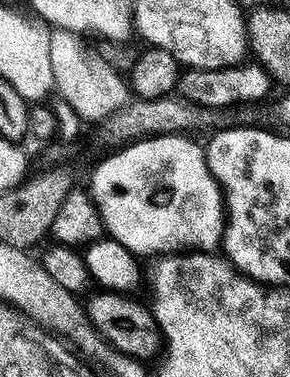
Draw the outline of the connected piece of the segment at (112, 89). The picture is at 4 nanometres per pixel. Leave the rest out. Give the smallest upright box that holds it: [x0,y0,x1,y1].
[49,29,131,121]

